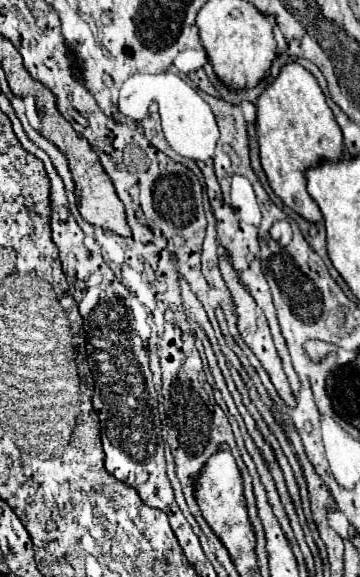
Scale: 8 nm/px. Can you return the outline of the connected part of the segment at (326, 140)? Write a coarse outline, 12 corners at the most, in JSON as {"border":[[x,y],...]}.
{"border":[[288,62],[256,102],[260,160],[276,196],[322,212],[304,172],[342,158],[316,78]]}

